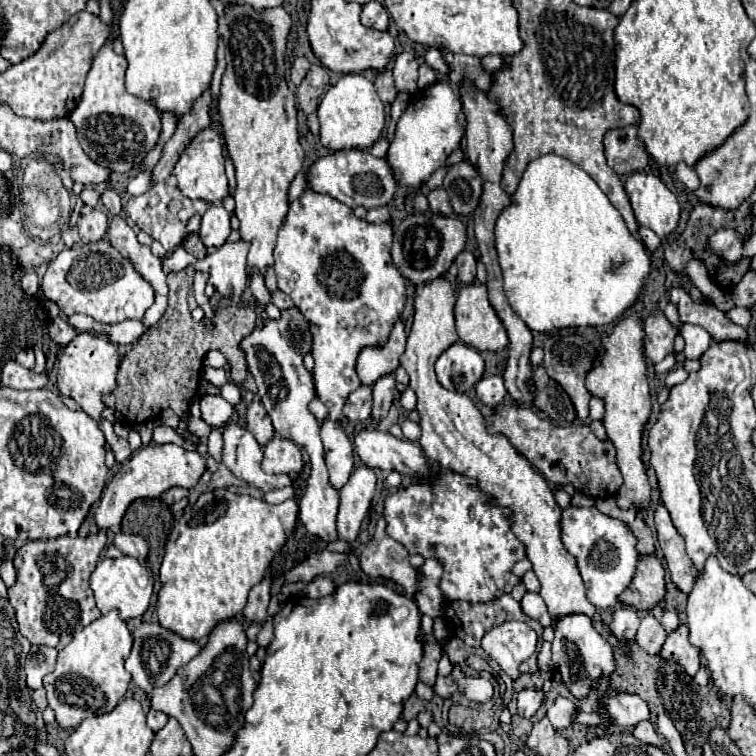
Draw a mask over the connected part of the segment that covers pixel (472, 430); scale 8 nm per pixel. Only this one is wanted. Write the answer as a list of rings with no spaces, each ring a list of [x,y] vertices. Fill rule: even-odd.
[[[438,278],[430,284],[416,288],[414,296],[414,324],[408,334],[406,352],[400,358],[400,366],[410,376],[410,388],[418,396],[416,410],[420,412],[420,446],[424,454],[434,462],[442,464],[446,470],[460,472],[464,476],[476,478],[478,486],[494,496],[496,504],[508,506],[512,510],[514,534],[526,546],[526,556],[532,562],[532,570],[538,576],[542,588],[540,596],[546,600],[550,616],[556,620],[570,614],[586,614],[592,618],[594,606],[586,600],[584,582],[576,566],[576,558],[564,548],[562,542],[562,508],[556,504],[554,492],[546,478],[536,472],[524,456],[514,452],[512,444],[502,434],[490,434],[486,430],[486,420],[476,408],[476,404],[454,390],[446,390],[434,372],[436,358],[454,342],[458,342],[458,332],[454,324],[454,290],[448,280]]]

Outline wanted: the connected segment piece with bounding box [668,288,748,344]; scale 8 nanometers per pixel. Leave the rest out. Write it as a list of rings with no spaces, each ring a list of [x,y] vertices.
[[[670,288],[668,290],[670,302],[674,302],[678,306],[679,318],[683,323],[691,323],[702,326],[716,340],[738,340],[746,344],[746,330],[738,324],[734,324],[726,312],[718,310],[714,304],[710,302],[692,302],[690,296],[682,290],[682,288]]]

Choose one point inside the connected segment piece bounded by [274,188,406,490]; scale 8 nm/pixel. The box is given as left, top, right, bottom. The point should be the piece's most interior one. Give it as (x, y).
(336, 267)

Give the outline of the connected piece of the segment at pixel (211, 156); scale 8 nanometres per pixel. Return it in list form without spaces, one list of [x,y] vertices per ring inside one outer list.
[[[204,128],[192,138],[192,142],[186,146],[186,150],[180,154],[180,160],[174,166],[174,176],[178,180],[180,192],[188,198],[200,198],[200,200],[218,204],[228,194],[222,144],[220,144],[218,134],[212,128]]]

